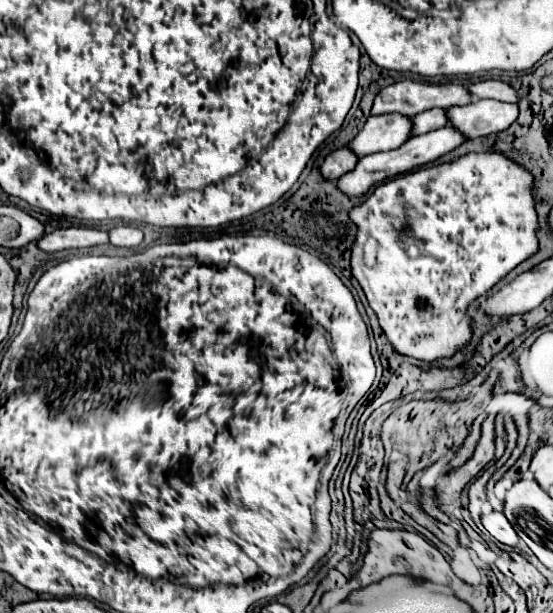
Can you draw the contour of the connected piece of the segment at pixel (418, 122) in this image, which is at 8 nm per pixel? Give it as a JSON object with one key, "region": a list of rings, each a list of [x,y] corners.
{"region":[[[429,109],[411,119],[411,137],[413,135],[423,135],[429,131],[435,131],[439,127],[447,125],[445,109]]]}

